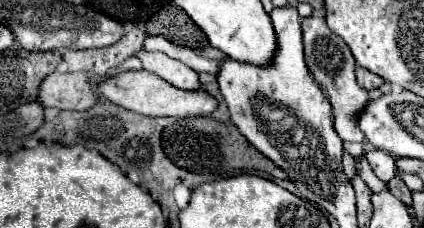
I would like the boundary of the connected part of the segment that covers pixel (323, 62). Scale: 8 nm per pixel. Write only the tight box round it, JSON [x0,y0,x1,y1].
[302,16,370,142]

